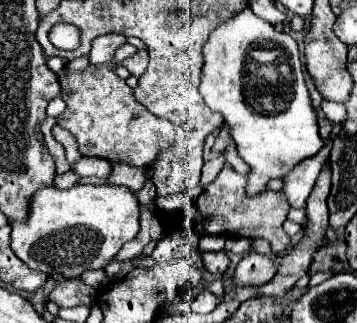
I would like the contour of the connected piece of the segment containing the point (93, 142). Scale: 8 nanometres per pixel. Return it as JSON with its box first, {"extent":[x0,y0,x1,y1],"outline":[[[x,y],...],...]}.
{"extent":[56,45,178,167],"outline":[[[122,45],[114,51],[108,65],[88,65],[82,71],[64,71],[58,75],[62,87],[60,97],[64,99],[66,109],[60,117],[56,117],[56,123],[76,137],[78,149],[84,157],[98,157],[110,163],[122,161],[132,167],[150,167],[158,153],[172,147],[178,137],[176,125],[152,115],[136,101],[134,91],[126,85],[126,81],[114,73],[116,67],[134,53],[136,47]]]}

